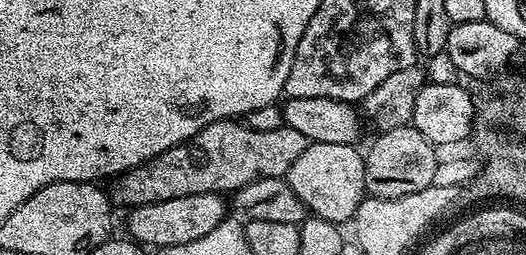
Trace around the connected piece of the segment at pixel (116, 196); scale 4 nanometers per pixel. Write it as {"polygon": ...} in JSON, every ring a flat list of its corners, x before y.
{"polygon":[[239,119,214,121,186,143,169,147,169,151,119,174,110,182,109,196,112,206,134,207,161,203,165,199,181,199,181,195,231,195,257,179,286,178,289,167,297,163,308,144,301,131,286,127,277,131,253,131,253,127]]}

